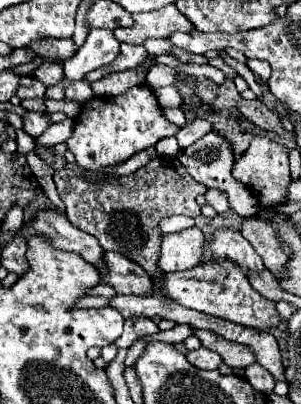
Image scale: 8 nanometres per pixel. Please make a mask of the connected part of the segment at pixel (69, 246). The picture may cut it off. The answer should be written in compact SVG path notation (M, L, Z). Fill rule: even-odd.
M41 211L37 213L37 219L31 225L23 225L19 231L19 235L25 235L25 239L37 233L49 237L53 247L57 249L81 253L85 261L101 269L101 273L107 273L105 251L101 249L99 241L93 235L73 227L65 215L55 213L55 211Z

